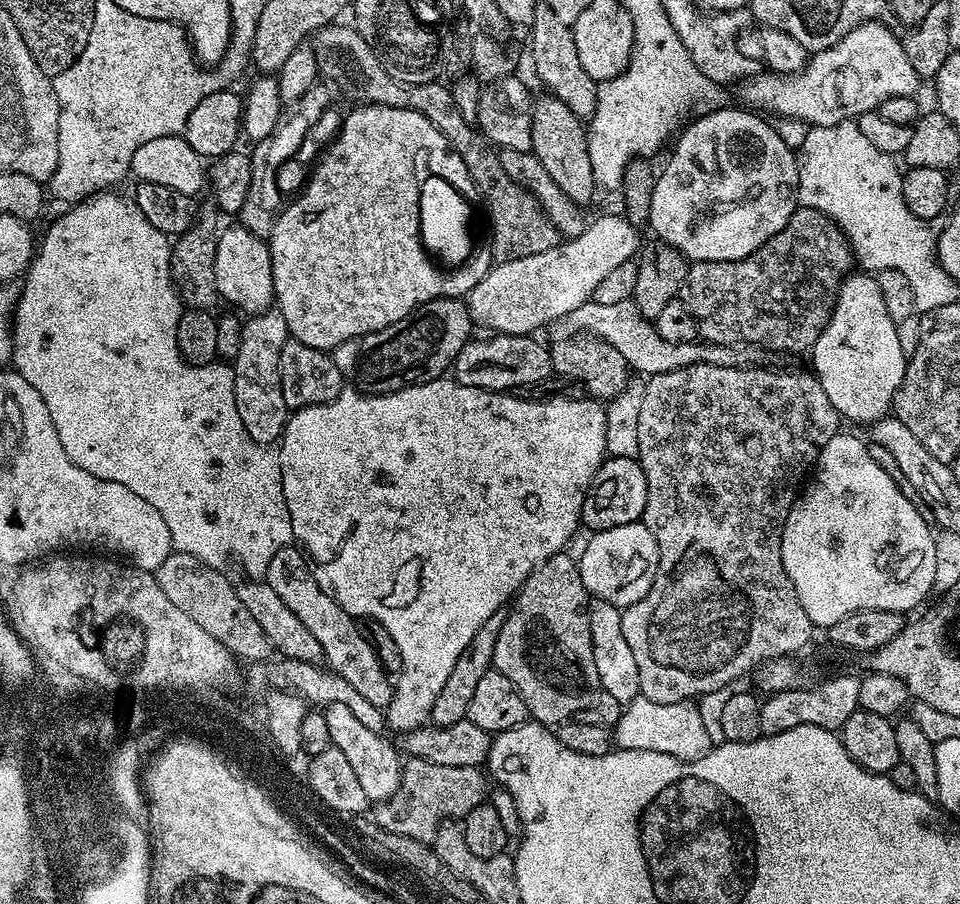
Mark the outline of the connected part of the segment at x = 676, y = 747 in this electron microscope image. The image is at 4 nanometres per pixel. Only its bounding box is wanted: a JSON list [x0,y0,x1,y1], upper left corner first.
[614,695,709,762]

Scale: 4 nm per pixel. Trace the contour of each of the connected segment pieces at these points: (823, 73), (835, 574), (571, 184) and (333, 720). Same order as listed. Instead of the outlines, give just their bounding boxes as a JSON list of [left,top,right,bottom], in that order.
[[743,22,922,126],[780,435,937,626],[531,98,597,206],[323,704,402,802]]

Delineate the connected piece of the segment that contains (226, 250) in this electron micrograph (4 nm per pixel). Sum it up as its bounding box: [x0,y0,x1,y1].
[216,226,273,314]

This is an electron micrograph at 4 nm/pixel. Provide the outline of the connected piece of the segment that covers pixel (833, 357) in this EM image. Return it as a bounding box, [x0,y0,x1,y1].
[810,274,906,426]

